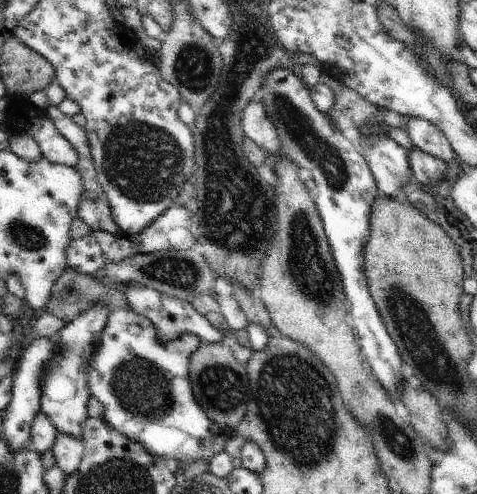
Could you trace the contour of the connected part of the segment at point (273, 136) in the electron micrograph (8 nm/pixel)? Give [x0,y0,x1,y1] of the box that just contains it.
[241,100,280,156]

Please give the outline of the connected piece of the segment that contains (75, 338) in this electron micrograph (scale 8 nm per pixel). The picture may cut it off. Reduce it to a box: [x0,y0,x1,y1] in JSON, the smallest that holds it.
[40,306,111,439]

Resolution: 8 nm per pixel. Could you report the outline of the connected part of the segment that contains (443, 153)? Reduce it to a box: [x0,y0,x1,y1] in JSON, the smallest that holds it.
[404,115,457,163]

